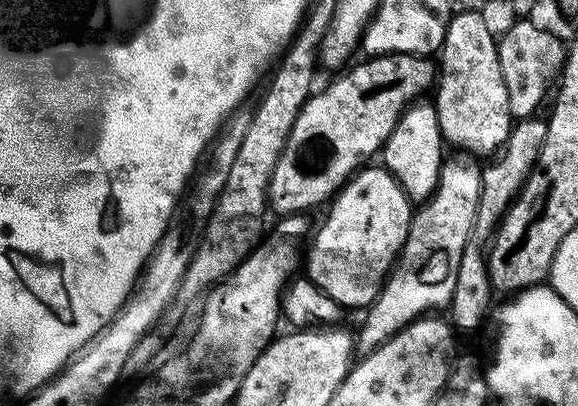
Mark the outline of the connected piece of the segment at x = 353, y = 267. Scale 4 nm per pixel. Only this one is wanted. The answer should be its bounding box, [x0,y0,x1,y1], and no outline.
[303,165,415,311]

